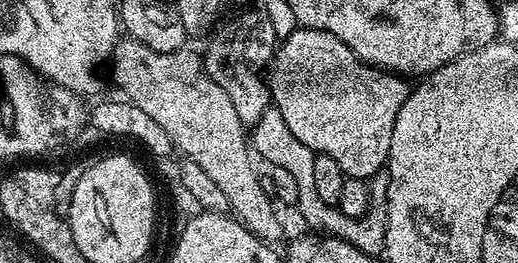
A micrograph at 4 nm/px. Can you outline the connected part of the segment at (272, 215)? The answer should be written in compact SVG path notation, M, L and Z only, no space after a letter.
M118 39L113 46L111 57L113 80L121 91L118 93L129 103L139 106L143 114L148 114L167 133L167 138L171 138L174 149L178 153L181 151L180 155L184 159L195 162L195 166L200 166L211 177L211 182L215 182L215 186L219 186L219 190L223 190L224 196L227 197L229 212L240 220L249 232L254 232L270 246L276 245L276 240L281 236L281 220L273 209L274 197L262 181L262 185L257 181L246 125L241 123L239 114L235 114L235 106L231 106L231 98L227 98L227 90L223 90L223 86L216 84L205 72L202 57L189 51L188 47L183 47L177 52L156 52L143 46L143 42L138 40Z

